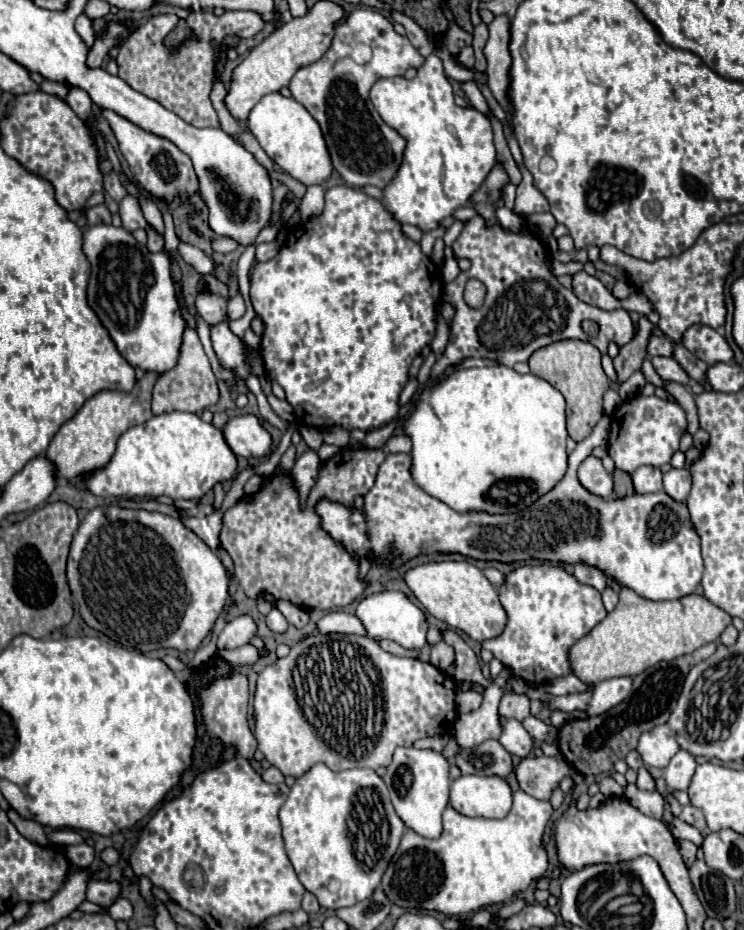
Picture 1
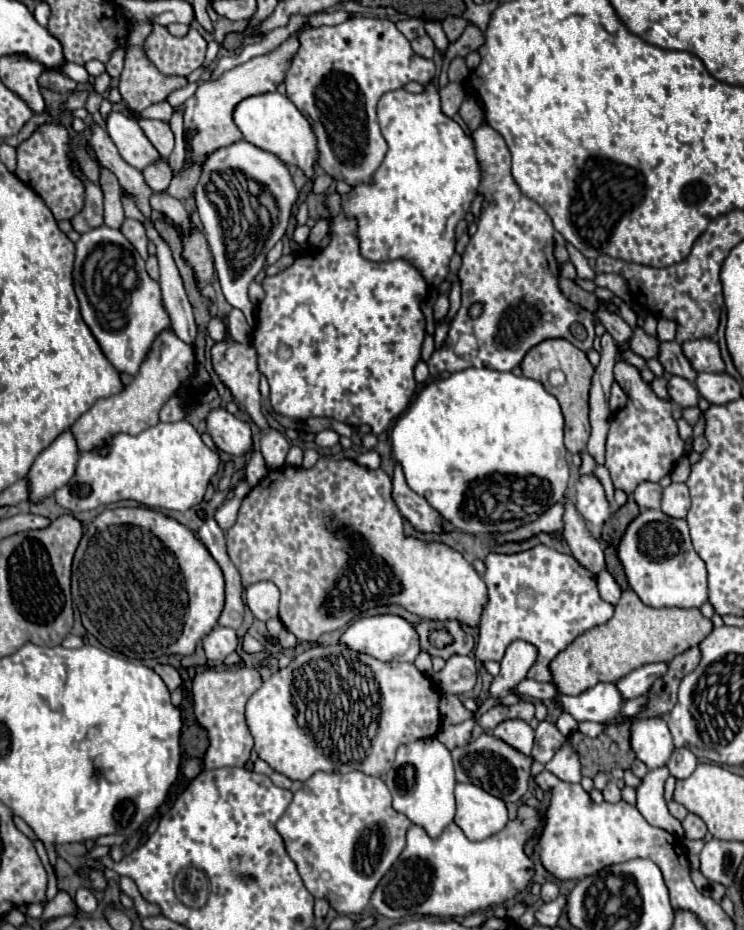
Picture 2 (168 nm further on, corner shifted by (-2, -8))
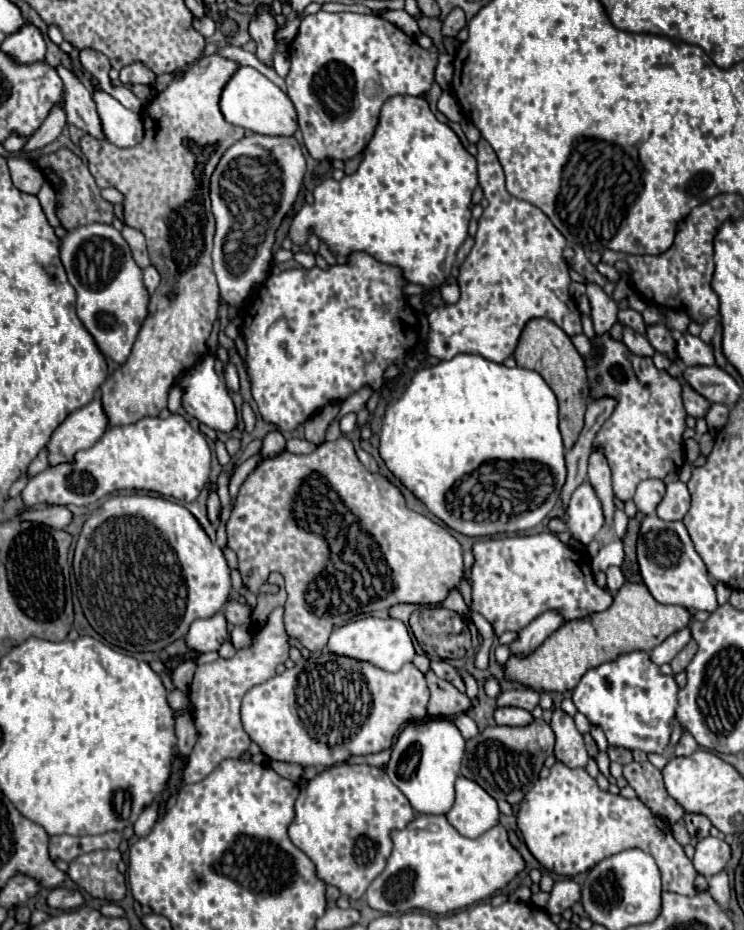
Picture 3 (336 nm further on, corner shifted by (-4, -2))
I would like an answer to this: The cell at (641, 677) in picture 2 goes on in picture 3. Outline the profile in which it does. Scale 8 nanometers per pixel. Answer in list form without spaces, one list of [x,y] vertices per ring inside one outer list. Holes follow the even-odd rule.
[[[686,626],[686,628],[678,630],[676,634],[668,636],[660,646],[656,646],[656,648],[652,650],[652,660],[654,660],[654,664],[660,664],[660,666],[662,666],[662,664],[670,662],[670,660],[690,642],[690,638],[692,638],[690,626]]]

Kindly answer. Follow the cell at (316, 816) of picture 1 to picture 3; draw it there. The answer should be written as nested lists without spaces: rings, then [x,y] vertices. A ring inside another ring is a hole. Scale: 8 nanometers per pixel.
[[[342,764],[320,772],[296,800],[296,818],[288,828],[290,840],[314,862],[318,876],[350,898],[362,898],[372,880],[386,868],[392,852],[390,832],[414,820],[408,798],[382,768]]]

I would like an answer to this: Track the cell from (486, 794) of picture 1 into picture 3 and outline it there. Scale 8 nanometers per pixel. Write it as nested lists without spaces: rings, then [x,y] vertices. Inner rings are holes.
[[[458,776],[456,802],[446,814],[448,822],[466,838],[478,838],[498,824],[500,812],[496,800],[476,782]]]

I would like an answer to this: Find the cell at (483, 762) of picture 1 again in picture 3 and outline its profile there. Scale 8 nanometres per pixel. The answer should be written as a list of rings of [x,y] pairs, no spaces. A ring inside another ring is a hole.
[[[542,718],[532,720],[528,726],[488,726],[476,738],[466,742],[462,760],[462,776],[480,784],[494,800],[506,800],[518,806],[524,794],[538,780],[544,760],[554,754],[556,736]]]

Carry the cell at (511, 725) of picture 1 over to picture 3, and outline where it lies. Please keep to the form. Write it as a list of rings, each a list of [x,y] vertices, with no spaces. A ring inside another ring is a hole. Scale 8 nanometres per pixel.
[[[504,706],[504,708],[494,710],[494,720],[500,726],[526,726],[532,722],[532,714],[524,708]]]

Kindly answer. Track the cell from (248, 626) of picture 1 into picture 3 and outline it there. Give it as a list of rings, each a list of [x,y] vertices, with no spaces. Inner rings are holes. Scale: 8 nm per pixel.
[[[214,614],[212,618],[196,620],[188,628],[188,634],[184,636],[186,646],[194,652],[212,652],[218,650],[224,640],[228,640],[226,630],[226,618],[224,614]]]

